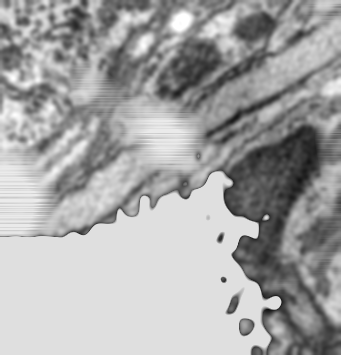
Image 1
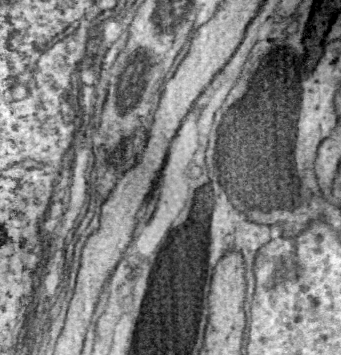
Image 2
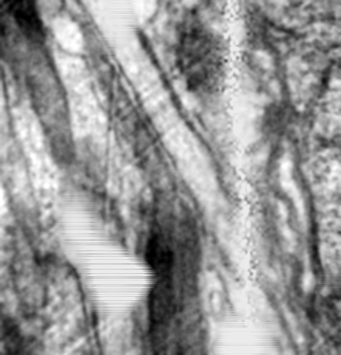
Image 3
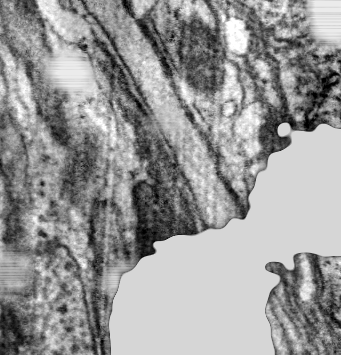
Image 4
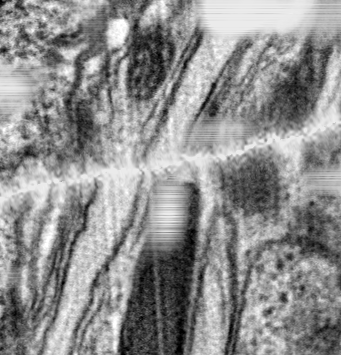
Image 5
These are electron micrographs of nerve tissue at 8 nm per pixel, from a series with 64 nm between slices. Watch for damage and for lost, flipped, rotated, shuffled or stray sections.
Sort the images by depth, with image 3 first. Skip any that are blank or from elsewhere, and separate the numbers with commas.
3, 4, 5, 1, 2

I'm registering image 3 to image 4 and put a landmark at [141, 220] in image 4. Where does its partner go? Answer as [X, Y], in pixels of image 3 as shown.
[141, 230]

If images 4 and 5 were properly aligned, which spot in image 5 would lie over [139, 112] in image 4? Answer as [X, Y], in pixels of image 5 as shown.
[213, 109]

